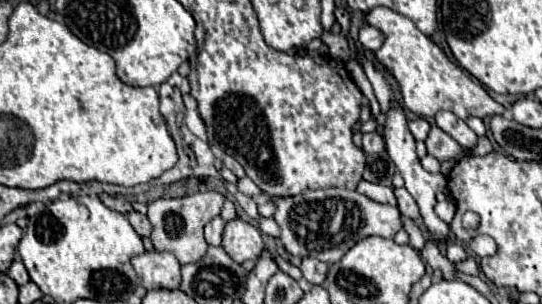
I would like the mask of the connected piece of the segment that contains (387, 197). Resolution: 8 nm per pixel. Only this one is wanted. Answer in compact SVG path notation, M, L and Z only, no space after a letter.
M362 180L356 188L360 194L368 196L370 200L374 202L382 202L382 204L394 204L396 206L396 200L394 200L394 190L388 188L388 186L382 186L382 184L372 184L372 182L366 182Z

